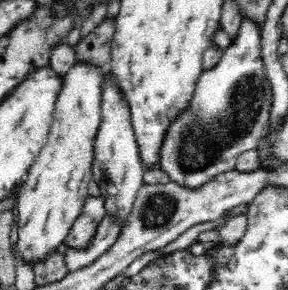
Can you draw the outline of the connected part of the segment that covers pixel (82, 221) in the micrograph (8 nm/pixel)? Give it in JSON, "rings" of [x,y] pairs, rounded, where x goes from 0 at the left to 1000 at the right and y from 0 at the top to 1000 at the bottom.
{"rings":[[[306,676],[278,745],[260,759],[243,807],[226,828],[236,855],[295,862],[323,834],[330,800],[368,738],[358,676]]]}

